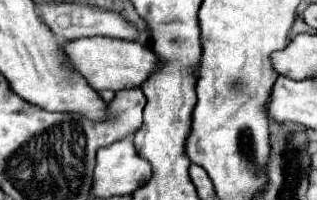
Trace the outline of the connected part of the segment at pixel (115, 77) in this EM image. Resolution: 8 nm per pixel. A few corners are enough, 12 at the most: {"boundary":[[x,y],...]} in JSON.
{"boundary":[[107,36],[63,44],[67,66],[101,90],[141,86],[151,48]]}

